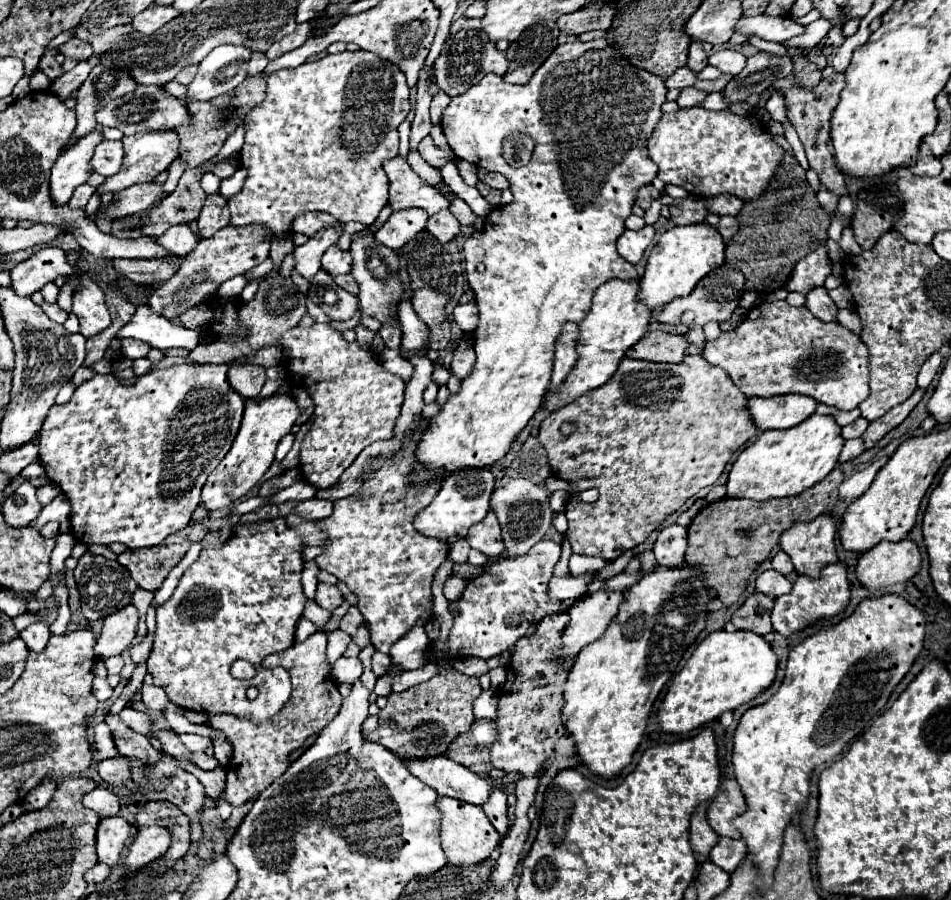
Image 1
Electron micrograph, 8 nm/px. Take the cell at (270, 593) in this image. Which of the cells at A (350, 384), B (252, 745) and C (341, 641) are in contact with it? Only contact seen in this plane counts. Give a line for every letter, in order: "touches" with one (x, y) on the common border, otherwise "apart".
A: apart
B: touches (265, 668)
C: apart

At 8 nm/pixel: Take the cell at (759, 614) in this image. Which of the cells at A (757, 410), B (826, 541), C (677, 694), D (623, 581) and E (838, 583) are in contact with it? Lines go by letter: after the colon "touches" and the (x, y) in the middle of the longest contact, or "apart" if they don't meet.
A: apart
B: apart
C: touches (751, 632)
D: apart
E: touches (771, 613)

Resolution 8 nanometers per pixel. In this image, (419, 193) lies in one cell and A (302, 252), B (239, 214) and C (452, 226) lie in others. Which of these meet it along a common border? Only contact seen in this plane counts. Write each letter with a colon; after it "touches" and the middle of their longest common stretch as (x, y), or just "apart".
A: apart
B: touches (387, 175)
C: touches (439, 211)

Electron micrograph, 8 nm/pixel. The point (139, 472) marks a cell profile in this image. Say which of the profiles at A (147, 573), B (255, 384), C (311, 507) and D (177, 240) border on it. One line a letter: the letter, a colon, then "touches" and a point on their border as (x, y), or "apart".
A: touches (161, 543)
B: touches (231, 386)
C: apart
D: apart

